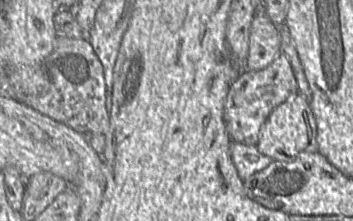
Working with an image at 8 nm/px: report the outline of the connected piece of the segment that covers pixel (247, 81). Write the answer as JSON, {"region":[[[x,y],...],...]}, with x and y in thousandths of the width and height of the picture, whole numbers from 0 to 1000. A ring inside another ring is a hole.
{"region":[[[799,235],[742,317],[686,321],[652,385],[632,489],[632,538],[654,638],[725,661],[737,584],[768,507],[841,421],[830,312]]]}

